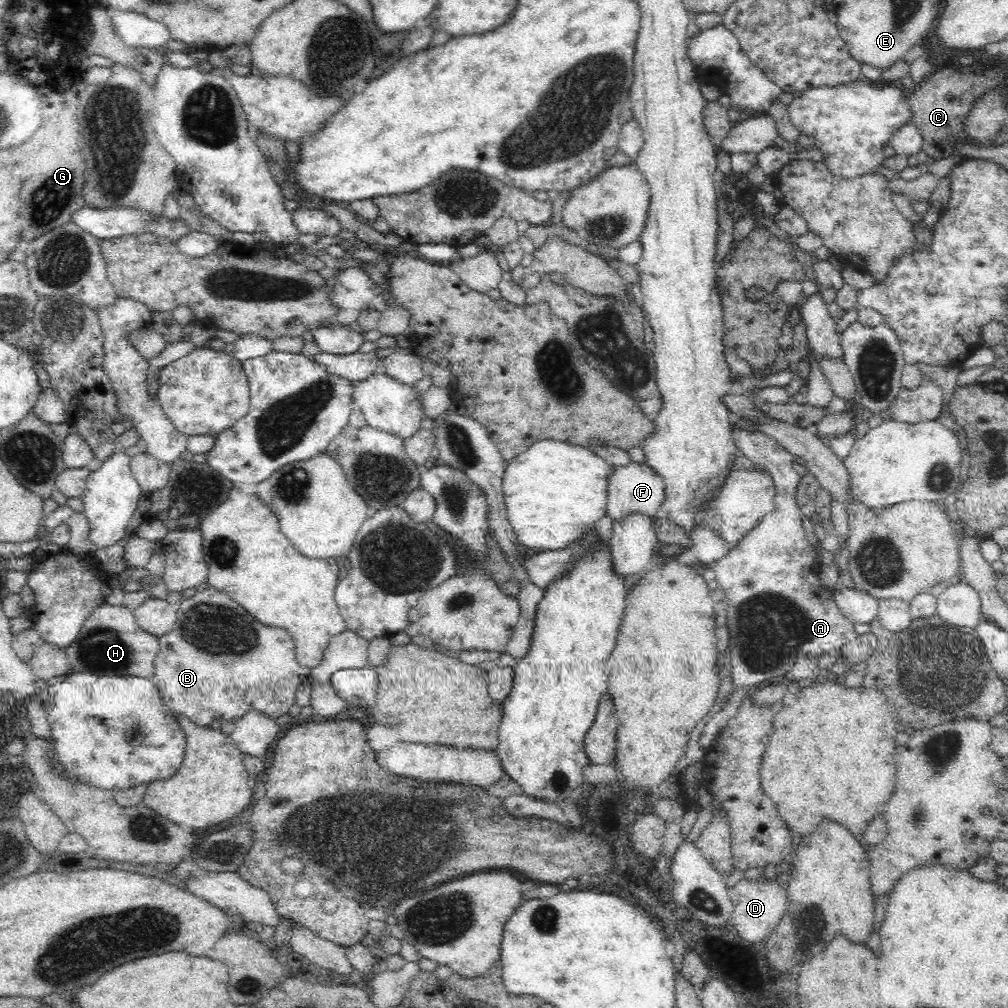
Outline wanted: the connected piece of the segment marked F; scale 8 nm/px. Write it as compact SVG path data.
M632 461L623 467L616 466L608 480L607 515L612 522L620 522L632 513L640 513L646 515L648 519L654 520L659 508L663 506L664 496L664 482L656 471L648 466L647 462L640 464Z

